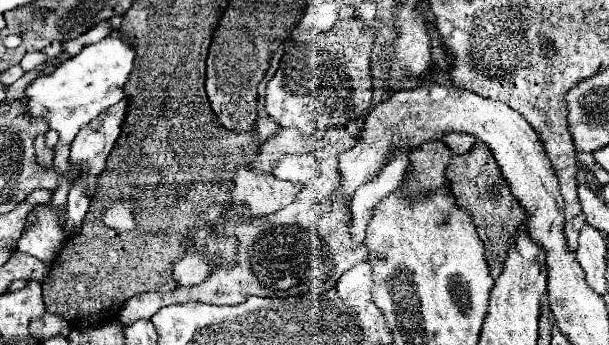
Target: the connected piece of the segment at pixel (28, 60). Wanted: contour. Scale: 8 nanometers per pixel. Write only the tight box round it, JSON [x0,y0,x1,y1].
[20,52,46,72]

